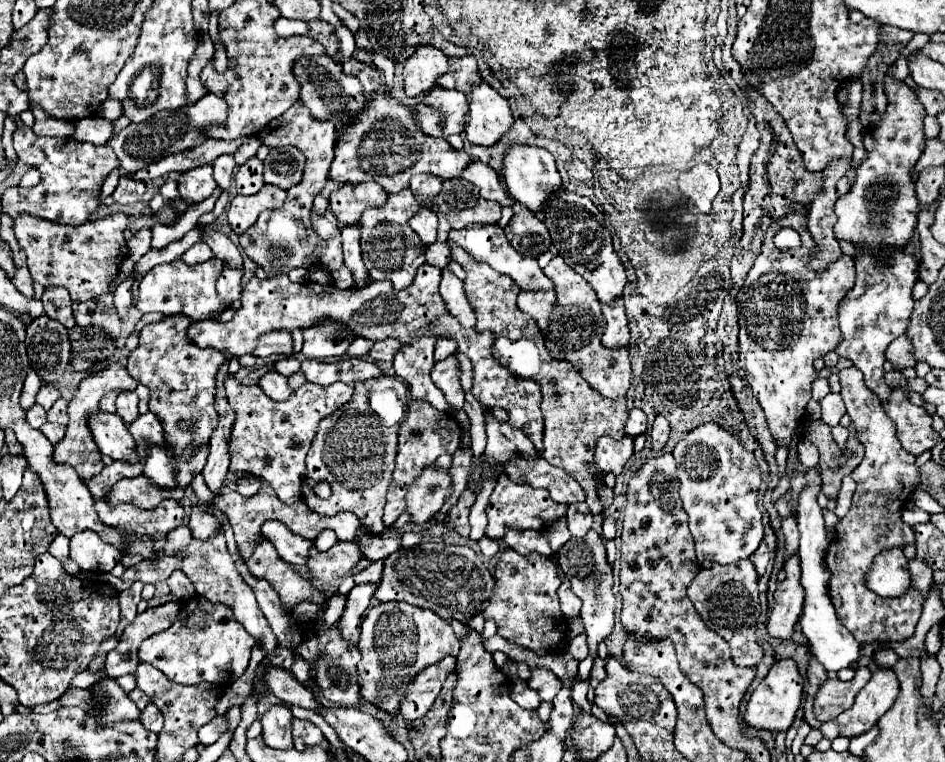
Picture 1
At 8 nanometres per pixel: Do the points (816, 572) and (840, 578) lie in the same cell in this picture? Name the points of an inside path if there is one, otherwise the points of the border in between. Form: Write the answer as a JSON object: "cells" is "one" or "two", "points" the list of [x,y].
{"cells":"two","points":[[830,542],[824,560],[830,571],[828,594],[835,606],[839,621],[863,645]]}

